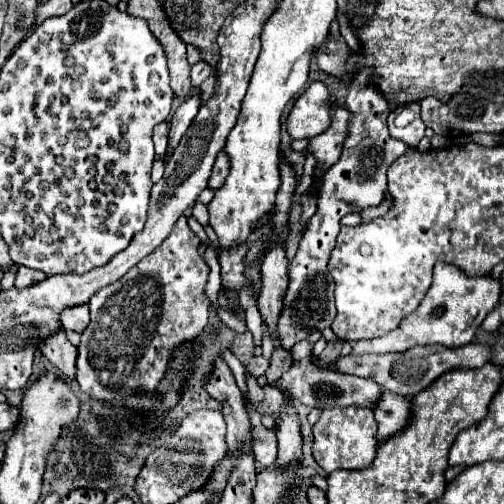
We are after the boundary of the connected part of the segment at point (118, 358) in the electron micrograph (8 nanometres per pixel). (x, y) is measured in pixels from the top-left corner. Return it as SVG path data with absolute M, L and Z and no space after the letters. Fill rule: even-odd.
M179 217L171 235L147 259L89 299L91 321L81 333L75 373L83 393L111 401L135 395L139 387L151 391L163 379L171 351L203 333L211 303L205 295L209 267L197 251L199 243L187 219Z

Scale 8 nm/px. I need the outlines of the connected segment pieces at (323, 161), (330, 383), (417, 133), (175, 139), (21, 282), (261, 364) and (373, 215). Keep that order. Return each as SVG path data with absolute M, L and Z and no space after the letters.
M339 107L331 117L331 127L325 133L309 139L305 153L315 157L315 169L325 171L333 163L337 163L343 151L343 139L347 135L347 121L349 121L349 111L345 107Z
M313 333L307 339L295 343L295 347L291 349L293 355L293 365L291 369L277 381L277 389L279 391L287 391L293 399L301 401L303 405L309 407L317 407L317 409L331 409L331 407L349 407L349 405L359 405L359 407L373 407L379 401L381 395L381 387L371 381L371 379L363 379L363 377L353 377L353 375L343 375L343 373L335 373L335 371L327 371L317 367L311 361L311 349L315 345L315 341L321 339L321 333Z
M389 115L389 135L397 141L403 141L407 147L415 149L419 145L419 141L423 139L423 135L425 135L425 125L423 125L421 117L415 115L413 123L407 125L407 127L395 127L393 119L395 119L395 115Z
M197 95L197 97L185 99L185 101L179 105L179 109L175 111L175 115L173 115L173 119L171 119L171 129L169 129L169 151L167 151L165 159L171 157L171 151L179 145L183 133L189 129L193 117L197 115L199 105L201 105L201 97Z
M19 267L19 271L17 271L17 279L15 279L15 287L29 287L29 285L33 285L33 283L39 283L39 281L43 281L47 275L43 275L41 271L31 271L31 269L27 269L27 267Z
M253 357L251 361L245 363L245 375L253 375L253 377L259 377L267 371L269 367L269 361L265 357Z
M387 195L385 201L383 201L379 207L369 207L369 209L363 209L363 211L361 211L361 219L363 219L363 223L367 223L367 221L371 221L371 219L377 219L377 217L385 215L389 207L391 207L391 197Z

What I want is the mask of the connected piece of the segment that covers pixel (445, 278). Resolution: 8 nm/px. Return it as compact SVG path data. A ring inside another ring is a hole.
M439 261L433 271L433 285L427 291L425 299L403 323L387 333L385 337L371 341L355 341L353 353L389 353L389 351L407 351L415 345L445 345L445 347L463 347L475 339L475 331L483 323L489 311L495 309L501 295L501 281L491 275L467 277L459 267Z

